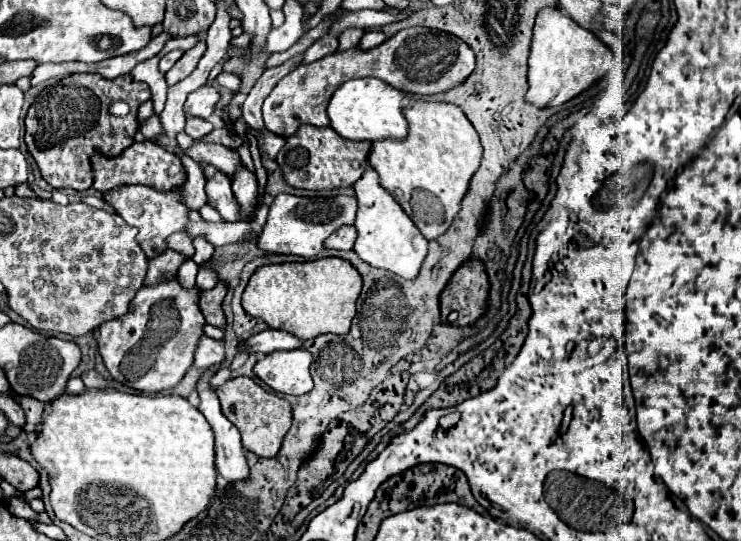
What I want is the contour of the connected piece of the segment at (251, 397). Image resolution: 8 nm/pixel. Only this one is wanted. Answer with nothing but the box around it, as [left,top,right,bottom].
[217,377,291,457]

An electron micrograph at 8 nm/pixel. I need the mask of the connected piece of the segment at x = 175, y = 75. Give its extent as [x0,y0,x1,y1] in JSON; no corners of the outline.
[165,39,205,85]

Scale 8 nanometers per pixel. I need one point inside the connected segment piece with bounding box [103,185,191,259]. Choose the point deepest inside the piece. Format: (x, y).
(156, 214)

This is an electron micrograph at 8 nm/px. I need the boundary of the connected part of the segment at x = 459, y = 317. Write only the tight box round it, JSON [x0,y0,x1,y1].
[439,257,489,325]

